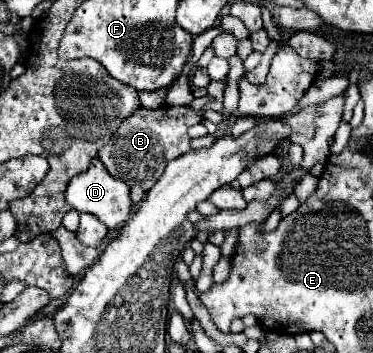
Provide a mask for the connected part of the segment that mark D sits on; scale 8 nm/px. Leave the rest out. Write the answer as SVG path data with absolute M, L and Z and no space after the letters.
M93 159L91 161L91 167L73 177L67 185L67 191L65 191L65 201L71 205L71 209L75 209L77 213L91 213L95 215L101 223L107 225L107 229L119 229L125 225L125 221L129 219L129 213L131 213L131 197L129 197L129 187L121 181L121 179L115 179L111 177L103 163L99 159Z

